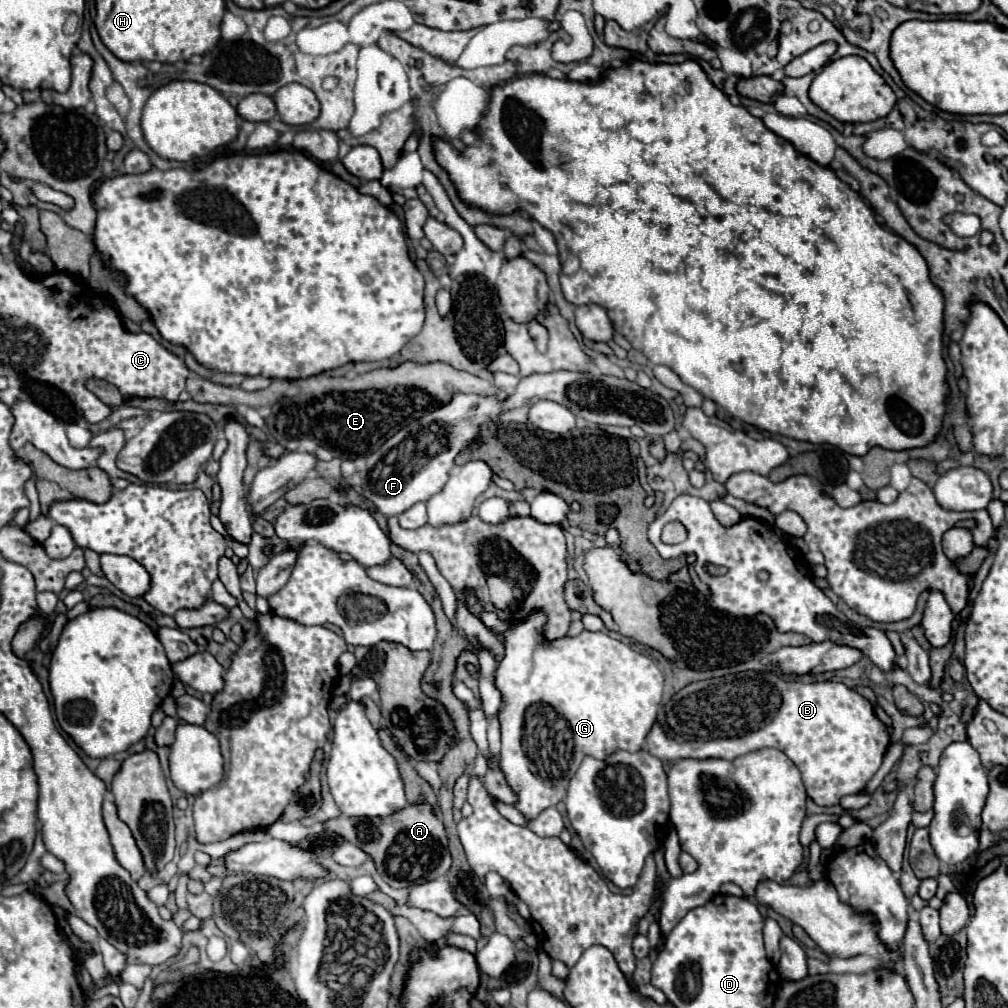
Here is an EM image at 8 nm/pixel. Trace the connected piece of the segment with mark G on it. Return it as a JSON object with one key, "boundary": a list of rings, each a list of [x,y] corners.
{"boundary":[[[466,591],[468,607],[478,613],[490,629],[506,643],[506,657],[498,663],[496,685],[502,693],[502,771],[506,779],[518,793],[518,811],[524,817],[536,817],[542,809],[554,807],[566,795],[566,785],[574,777],[582,757],[592,755],[596,759],[608,757],[616,749],[640,751],[646,733],[656,721],[658,703],[662,699],[664,675],[656,663],[630,649],[626,643],[612,639],[606,633],[582,631],[578,637],[562,637],[556,641],[546,641],[542,629],[546,623],[544,613],[532,613],[526,621],[506,625],[494,617],[494,613],[484,611],[476,597]]]}

